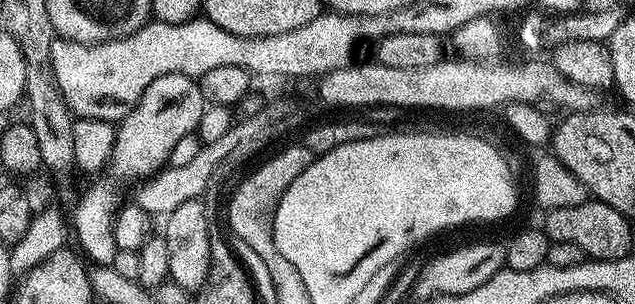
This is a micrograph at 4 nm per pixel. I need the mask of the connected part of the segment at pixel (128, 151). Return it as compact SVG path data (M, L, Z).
M163 75L143 91L137 106L116 126L113 139L113 150L109 155L107 169L121 181L133 181L136 177L148 179L160 172L167 165L169 156L175 148L175 143L188 133L194 132L203 115L207 102L201 94L201 86L196 80L187 75Z

